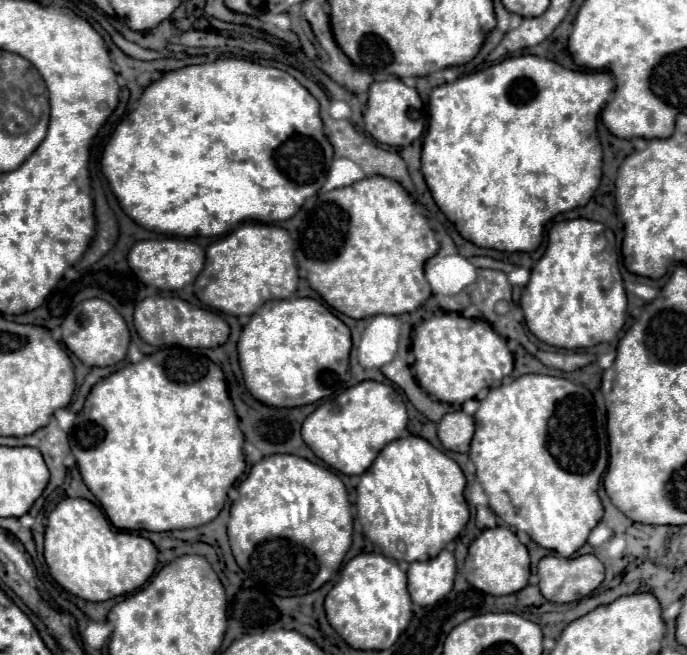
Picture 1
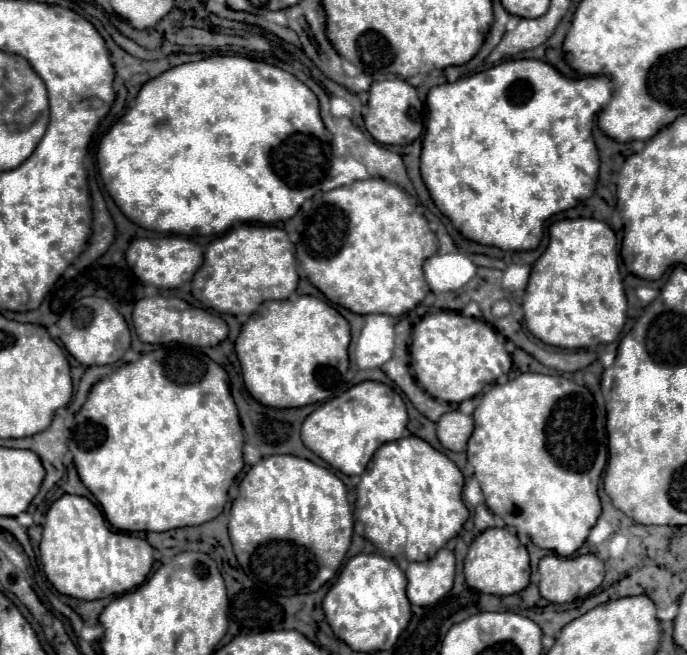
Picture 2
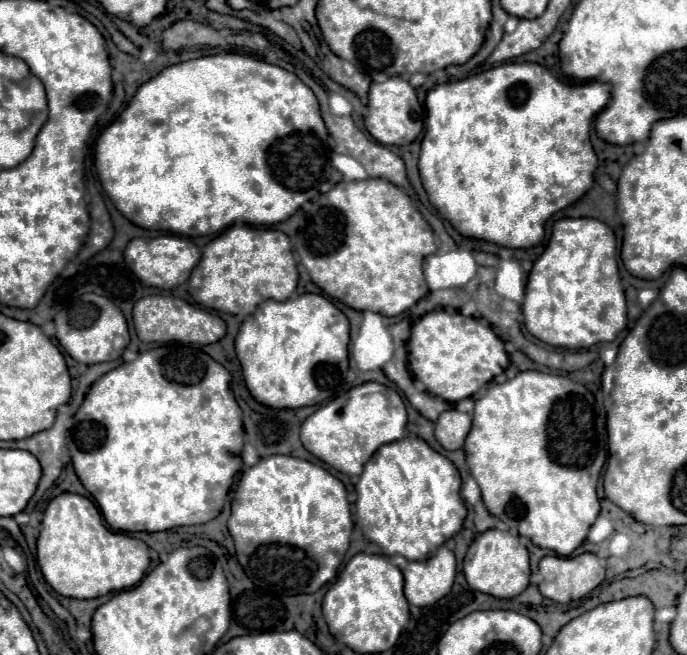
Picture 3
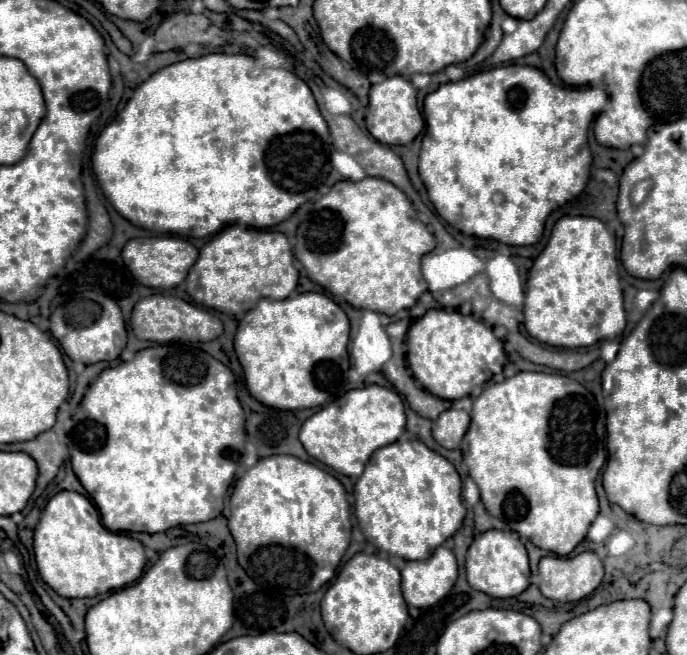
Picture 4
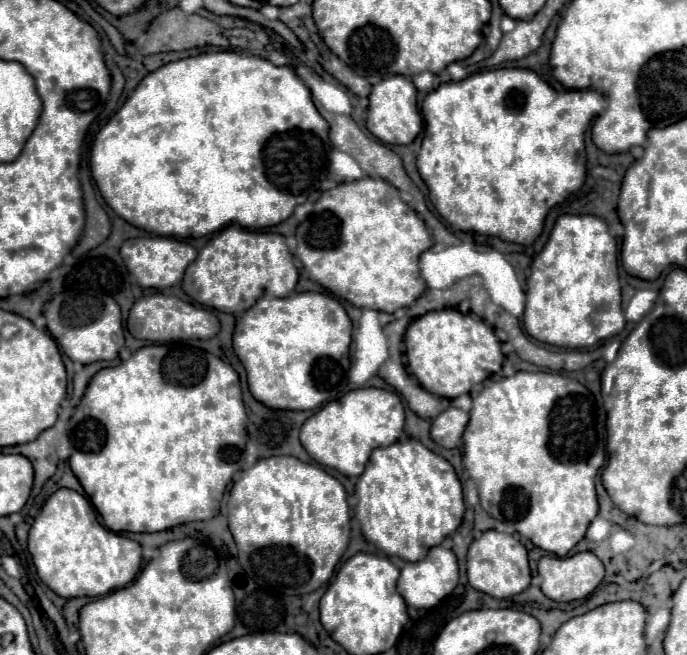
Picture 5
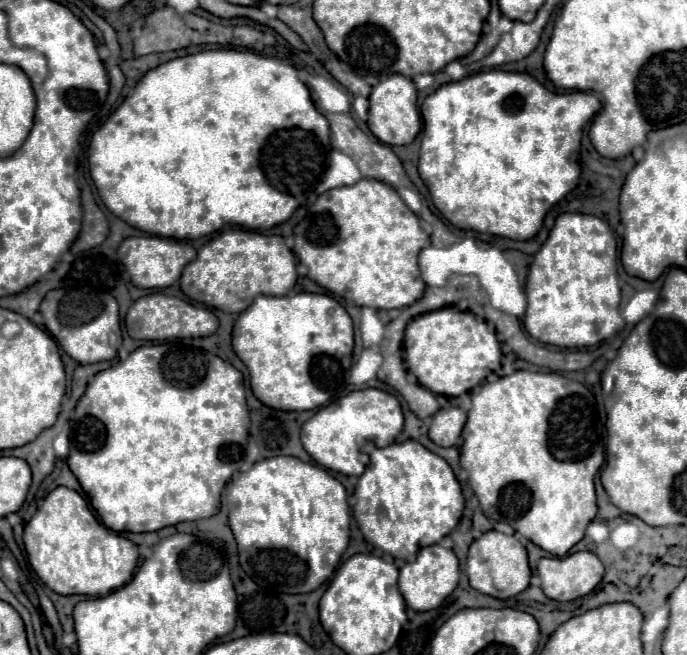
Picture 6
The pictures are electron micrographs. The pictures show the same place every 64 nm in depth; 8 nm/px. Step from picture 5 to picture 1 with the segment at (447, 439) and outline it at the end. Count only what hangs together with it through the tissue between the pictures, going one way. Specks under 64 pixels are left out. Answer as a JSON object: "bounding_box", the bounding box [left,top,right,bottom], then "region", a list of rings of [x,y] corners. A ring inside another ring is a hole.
{"bounding_box":[438,412,474,452],"region":[[[464,412],[446,414],[438,422],[438,438],[440,438],[442,446],[452,452],[468,452],[472,432],[474,432],[472,416],[464,414]]]}

